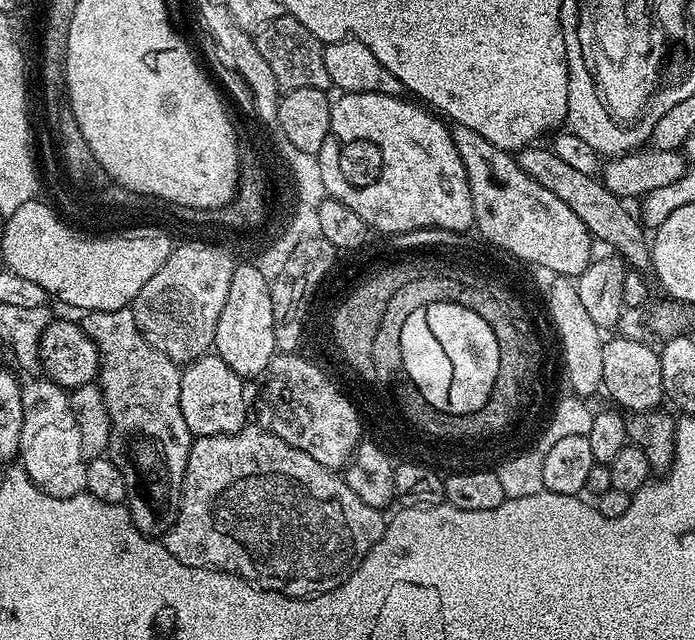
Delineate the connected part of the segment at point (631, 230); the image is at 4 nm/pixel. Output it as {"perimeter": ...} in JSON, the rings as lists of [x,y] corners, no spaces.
{"perimeter":[[[529,146],[517,153],[519,166],[526,175],[533,177],[540,186],[546,187],[556,198],[565,202],[578,218],[582,218],[589,234],[599,243],[601,240],[602,243],[609,244],[616,251],[613,253],[623,260],[629,269],[647,269],[652,263],[649,233],[637,217],[636,221],[631,216],[623,199],[610,192],[595,175],[580,172],[565,160],[561,160],[551,147],[536,147],[540,146]]]}

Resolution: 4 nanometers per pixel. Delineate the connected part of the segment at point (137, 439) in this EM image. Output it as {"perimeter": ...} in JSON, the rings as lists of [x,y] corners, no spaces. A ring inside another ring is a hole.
{"perimeter":[[[131,307],[118,310],[85,311],[78,323],[84,333],[100,351],[100,375],[98,383],[104,393],[104,408],[112,422],[112,441],[108,444],[107,455],[122,470],[126,478],[128,499],[126,507],[132,514],[132,521],[145,536],[163,537],[176,521],[180,509],[180,491],[184,485],[184,471],[188,452],[192,448],[193,434],[182,418],[180,405],[181,369],[166,354],[159,352],[140,331]]]}

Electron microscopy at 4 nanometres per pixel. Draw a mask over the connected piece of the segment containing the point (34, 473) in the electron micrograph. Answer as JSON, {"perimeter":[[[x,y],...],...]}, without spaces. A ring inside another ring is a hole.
{"perimeter":[[[25,375],[21,381],[23,424],[19,439],[19,461],[24,472],[52,497],[70,498],[86,490],[86,466],[81,428],[69,391],[47,377]],[[79,458],[80,460],[76,459]]]}

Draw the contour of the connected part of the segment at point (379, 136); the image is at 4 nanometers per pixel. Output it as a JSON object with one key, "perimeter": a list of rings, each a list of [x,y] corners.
{"perimeter":[[[345,92],[337,95],[337,97],[337,100],[335,97],[332,104],[332,117],[330,118],[328,137],[324,140],[324,145],[319,155],[325,190],[331,199],[350,206],[350,210],[354,210],[356,220],[363,222],[369,229],[377,228],[380,232],[386,232],[385,234],[412,234],[410,232],[414,231],[415,228],[445,228],[448,231],[444,231],[445,233],[454,234],[450,232],[464,232],[467,228],[471,229],[473,227],[470,186],[466,178],[464,163],[456,149],[456,143],[452,137],[449,125],[439,115],[433,114],[427,107],[421,106],[411,99],[408,99],[408,101],[400,96],[387,96],[381,92]]]}

